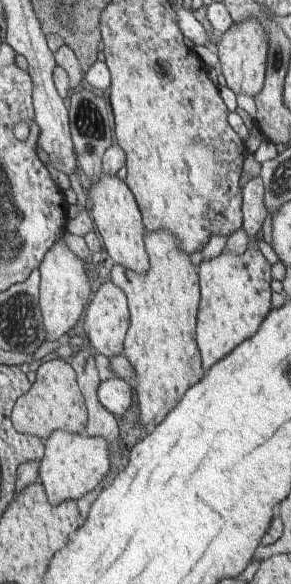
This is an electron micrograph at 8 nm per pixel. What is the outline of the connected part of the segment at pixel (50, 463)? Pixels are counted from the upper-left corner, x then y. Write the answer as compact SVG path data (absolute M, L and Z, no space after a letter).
M57 429L44 441L44 455L39 464L39 480L52 505L68 500L78 501L101 485L111 474L110 444L103 436L91 436L85 432L70 433Z

